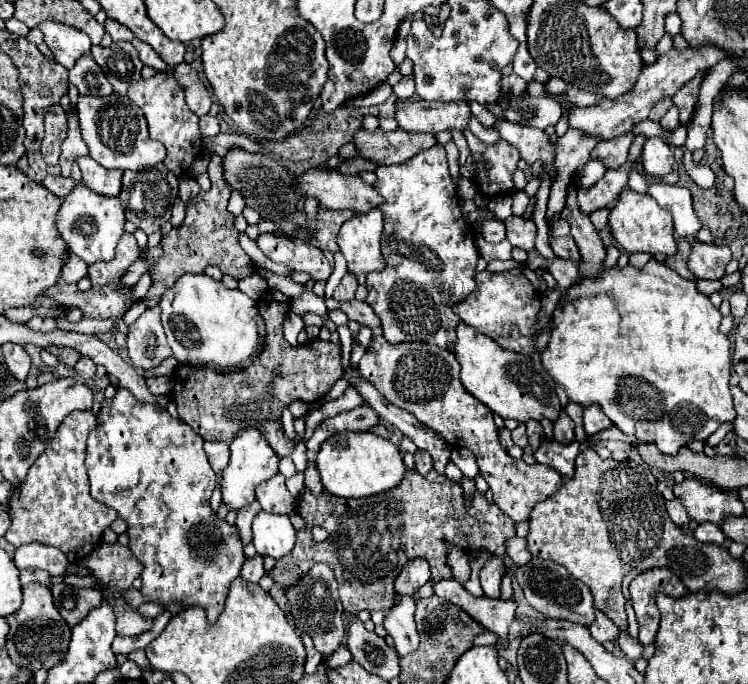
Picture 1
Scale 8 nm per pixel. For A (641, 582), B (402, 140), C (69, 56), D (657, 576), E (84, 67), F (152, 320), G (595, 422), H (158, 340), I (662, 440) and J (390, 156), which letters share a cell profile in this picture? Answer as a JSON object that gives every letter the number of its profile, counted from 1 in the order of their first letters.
{"A":1,"B":2,"C":3,"D":1,"E":4,"F":5,"G":6,"H":5,"I":7,"J":2}

